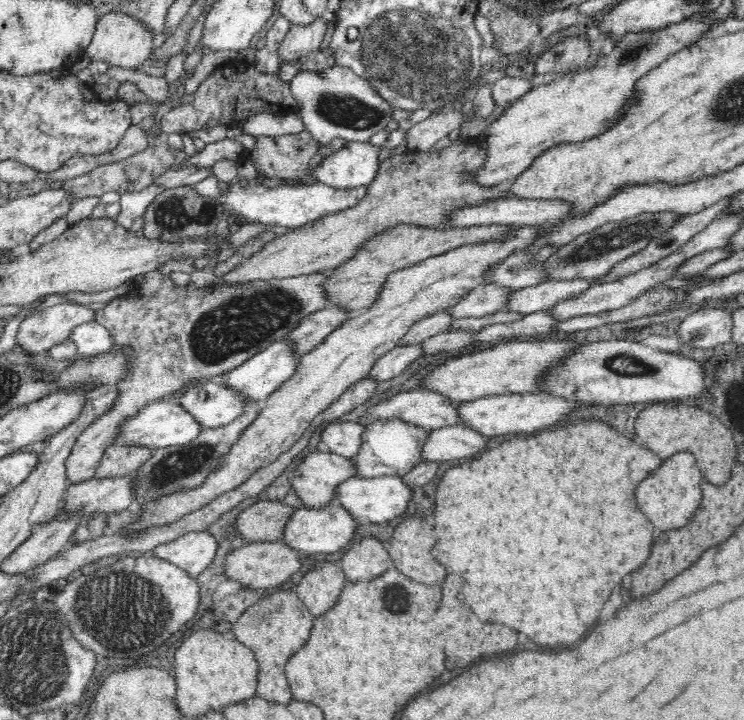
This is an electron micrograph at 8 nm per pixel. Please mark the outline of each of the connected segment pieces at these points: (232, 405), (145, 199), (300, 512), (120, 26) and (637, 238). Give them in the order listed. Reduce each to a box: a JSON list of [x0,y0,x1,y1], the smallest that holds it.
[[179,378,248,429],[112,184,164,230],[282,502,359,556],[84,12,154,69],[544,210,680,280]]

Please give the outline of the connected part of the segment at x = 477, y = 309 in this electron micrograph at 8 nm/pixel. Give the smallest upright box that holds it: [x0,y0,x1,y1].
[446,283,514,319]

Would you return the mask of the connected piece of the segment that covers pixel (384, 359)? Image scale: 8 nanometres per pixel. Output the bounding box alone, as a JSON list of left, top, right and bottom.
[368,344,422,386]

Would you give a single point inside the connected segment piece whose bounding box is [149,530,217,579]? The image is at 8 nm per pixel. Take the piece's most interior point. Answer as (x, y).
(192, 552)

